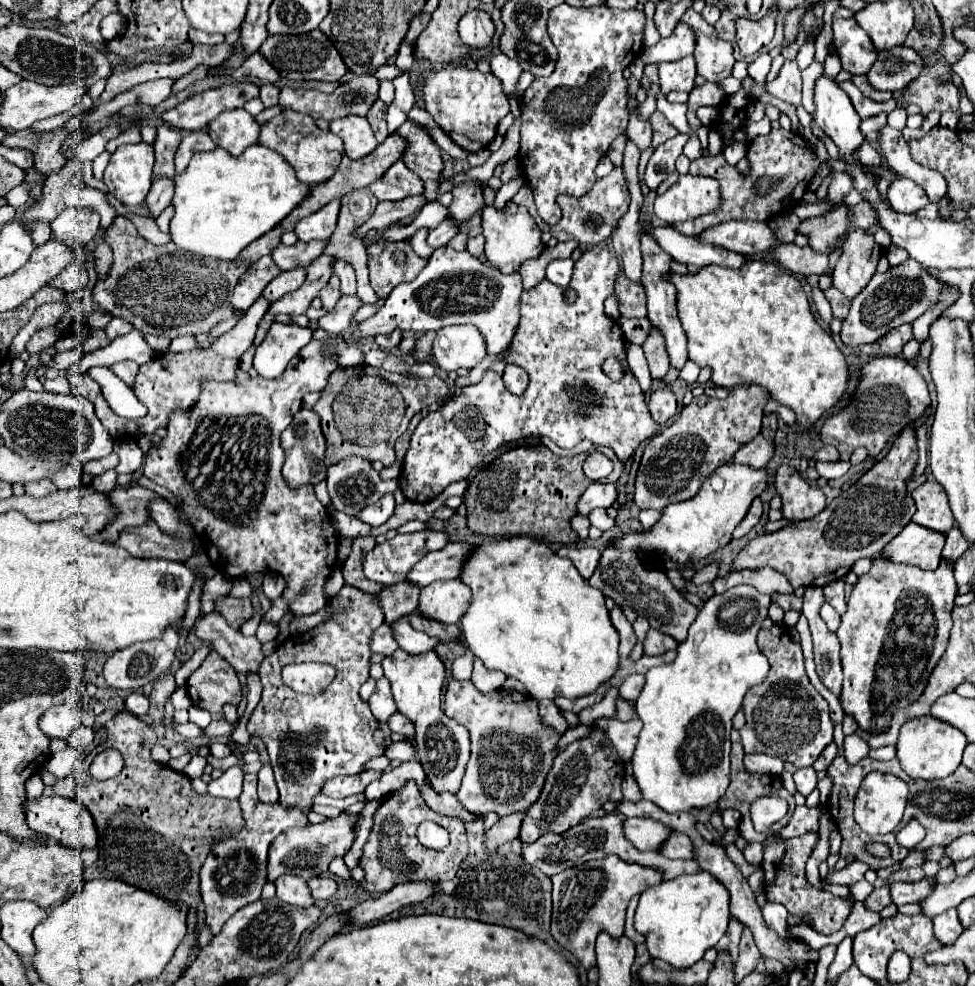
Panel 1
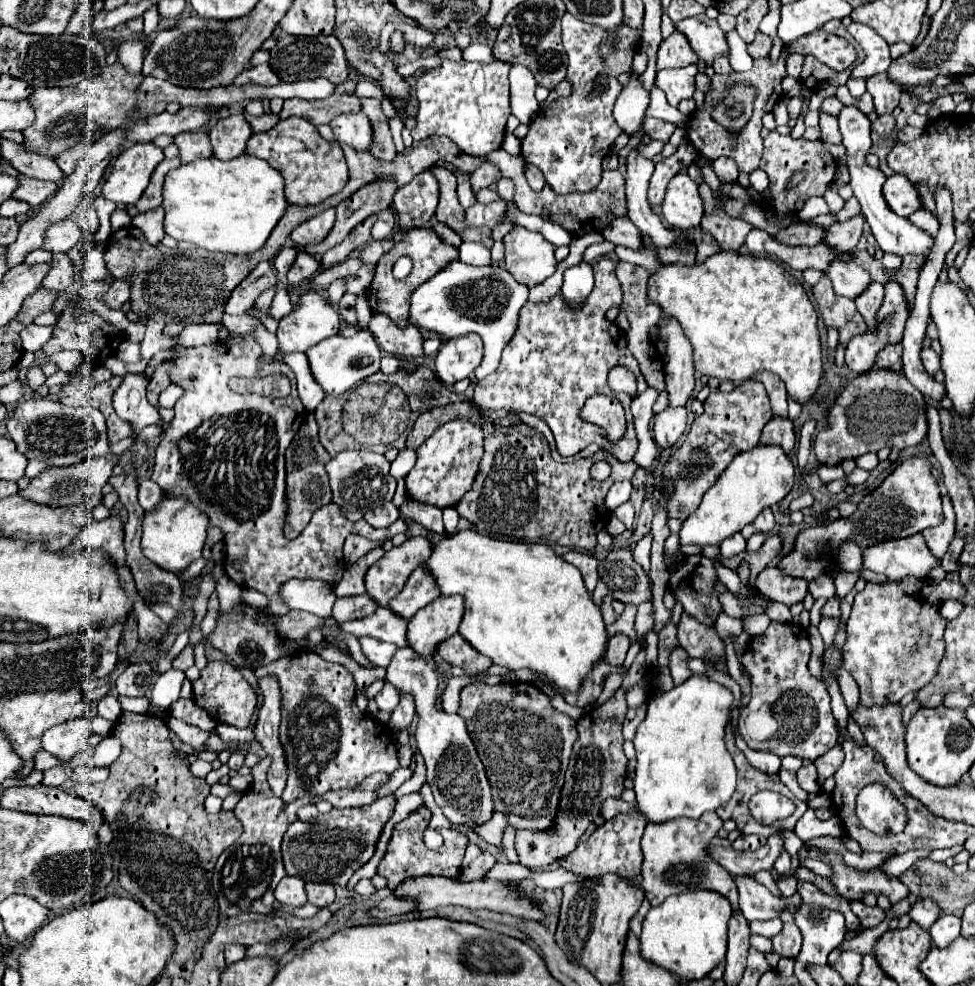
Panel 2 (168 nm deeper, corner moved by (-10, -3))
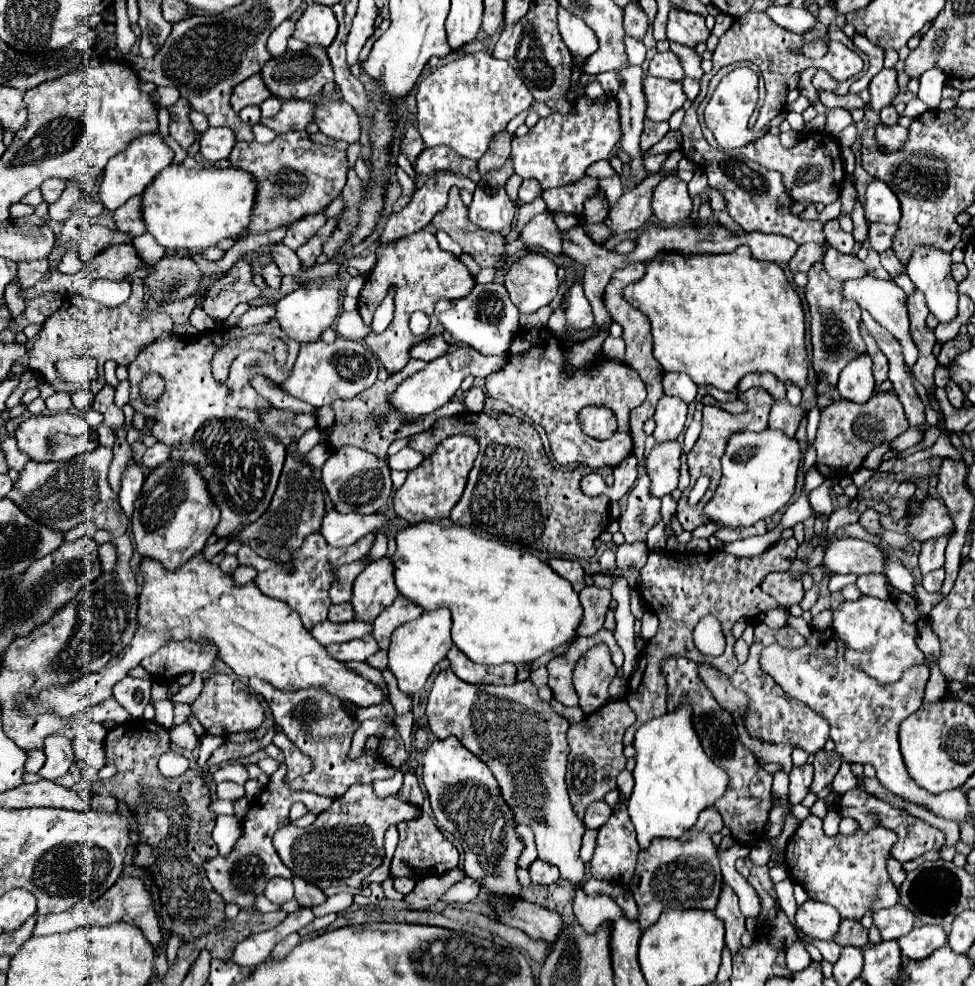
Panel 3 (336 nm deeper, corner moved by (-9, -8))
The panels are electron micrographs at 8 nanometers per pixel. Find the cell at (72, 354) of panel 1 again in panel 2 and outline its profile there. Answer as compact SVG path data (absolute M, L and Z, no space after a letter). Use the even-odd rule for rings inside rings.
M30 368L28 370L28 386L32 388L32 390L36 390L38 386L42 386L46 382L46 374L40 370L40 368Z

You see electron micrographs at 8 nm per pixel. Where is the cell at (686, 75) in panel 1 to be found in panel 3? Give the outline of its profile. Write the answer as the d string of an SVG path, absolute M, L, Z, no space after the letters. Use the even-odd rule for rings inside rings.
M645 77L643 91L647 99L645 117L653 121L669 121L671 113L681 109L687 99L681 89L681 83L669 83L667 79Z

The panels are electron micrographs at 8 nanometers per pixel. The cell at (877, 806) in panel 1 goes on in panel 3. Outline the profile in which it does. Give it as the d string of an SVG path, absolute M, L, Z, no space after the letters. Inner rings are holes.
M809 815L789 839L783 857L789 877L803 885L809 899L835 907L841 919L859 921L867 911L893 907L899 899L897 887L887 873L887 859L895 841L897 835L885 827L871 831L857 829L853 835L837 833L835 837L827 837L823 833L823 821Z

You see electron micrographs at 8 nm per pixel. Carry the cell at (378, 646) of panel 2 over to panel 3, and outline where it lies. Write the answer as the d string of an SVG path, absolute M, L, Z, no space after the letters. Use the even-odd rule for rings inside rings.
M365 637L365 639L353 639L347 643L339 643L339 645L329 645L325 649L337 661L365 661L369 655L377 653L377 643L373 637Z

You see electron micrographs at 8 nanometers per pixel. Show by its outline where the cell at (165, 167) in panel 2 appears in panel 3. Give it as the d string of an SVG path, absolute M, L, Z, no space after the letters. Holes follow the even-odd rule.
M133 197L129 199L123 207L119 207L113 213L113 221L115 221L115 229L121 233L127 233L131 237L143 235L145 233L145 225L141 223L141 197Z

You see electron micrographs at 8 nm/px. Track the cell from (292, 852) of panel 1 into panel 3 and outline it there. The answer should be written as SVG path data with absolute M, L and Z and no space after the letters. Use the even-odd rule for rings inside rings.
M353 785L345 795L333 801L333 807L319 813L315 823L301 829L285 825L275 833L273 845L281 861L293 875L317 885L327 887L361 887L363 879L381 865L385 857L383 835L391 825L419 817L419 807L401 801L397 795L377 797L373 785Z

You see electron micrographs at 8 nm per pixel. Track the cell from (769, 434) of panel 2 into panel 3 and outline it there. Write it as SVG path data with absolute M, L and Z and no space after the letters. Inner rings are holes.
M779 399L779 401L775 401L775 405L771 409L769 429L779 429L779 431L785 431L789 437L793 437L803 415L805 415L805 411L799 405L795 407L787 399Z

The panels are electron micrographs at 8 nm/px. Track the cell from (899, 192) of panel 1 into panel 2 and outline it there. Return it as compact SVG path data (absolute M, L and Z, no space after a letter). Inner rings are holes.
M894 174L884 182L884 198L890 210L906 218L922 208L922 198L916 186L902 174Z

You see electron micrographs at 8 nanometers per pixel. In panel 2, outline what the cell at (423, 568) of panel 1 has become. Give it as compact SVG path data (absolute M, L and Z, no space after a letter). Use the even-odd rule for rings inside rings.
M420 566L418 570L412 572L404 590L394 600L390 600L388 606L402 618L410 620L420 608L424 608L438 596L440 596L440 588L438 588L434 576L430 574L430 570L426 566Z

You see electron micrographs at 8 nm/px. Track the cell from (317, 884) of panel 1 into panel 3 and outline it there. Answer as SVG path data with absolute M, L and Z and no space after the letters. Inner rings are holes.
M293 877L293 885L295 885L295 901L301 907L315 907L327 899L319 887L303 881L301 877Z

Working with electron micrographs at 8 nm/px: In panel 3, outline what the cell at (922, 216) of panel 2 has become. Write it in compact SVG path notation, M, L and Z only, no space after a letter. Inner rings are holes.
M871 223L869 225L869 245L877 251L883 253L891 247L891 239L897 231L897 225L883 225L883 223Z

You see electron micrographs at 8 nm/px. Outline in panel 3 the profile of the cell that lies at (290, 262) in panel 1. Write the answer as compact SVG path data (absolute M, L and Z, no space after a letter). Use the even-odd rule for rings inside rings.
M275 263L265 265L263 271L261 271L261 277L263 277L263 281L265 281L267 287L279 289L279 285L281 285L281 271L277 271L277 265Z

